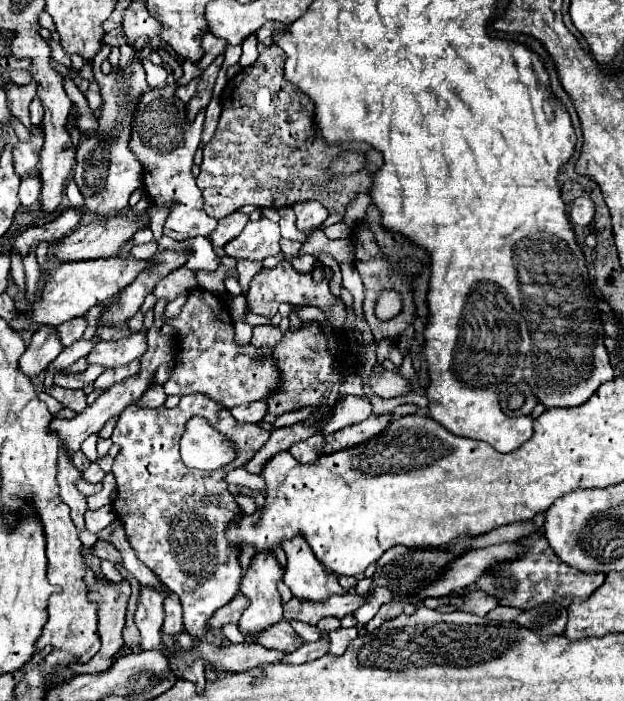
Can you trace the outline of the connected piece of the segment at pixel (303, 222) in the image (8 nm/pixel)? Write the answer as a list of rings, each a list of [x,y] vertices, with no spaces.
[[[302,202],[294,204],[292,208],[296,212],[296,226],[300,232],[310,232],[328,218],[328,212],[320,202]]]

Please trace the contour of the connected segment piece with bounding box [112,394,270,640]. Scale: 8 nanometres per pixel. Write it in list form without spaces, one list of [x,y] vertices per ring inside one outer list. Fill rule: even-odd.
[[[188,394],[180,400],[180,404],[176,408],[138,408],[136,404],[128,406],[122,416],[118,418],[116,426],[114,426],[114,434],[112,434],[112,442],[120,446],[120,452],[114,460],[112,466],[112,474],[116,478],[116,496],[112,502],[112,508],[116,512],[116,516],[120,518],[120,522],[126,526],[126,538],[132,544],[134,552],[138,554],[138,558],[162,580],[162,584],[174,592],[184,608],[184,628],[186,634],[190,634],[192,638],[200,640],[208,634],[210,626],[208,620],[212,618],[212,614],[226,606],[234,594],[238,592],[240,580],[242,580],[242,570],[238,564],[238,552],[226,542],[224,538],[224,528],[228,522],[234,520],[234,516],[240,512],[238,504],[234,502],[234,496],[228,492],[224,476],[226,472],[244,466],[246,460],[250,460],[250,456],[254,452],[258,452],[262,448],[262,444],[268,440],[270,432],[260,428],[258,424],[242,424],[236,422],[230,416],[230,410],[216,404],[214,400],[206,398],[204,394]],[[194,416],[202,416],[206,418],[214,430],[218,430],[220,434],[226,434],[226,438],[232,438],[232,442],[238,446],[238,456],[234,462],[230,462],[230,466],[218,468],[218,470],[192,470],[188,466],[184,466],[184,462],[180,460],[178,454],[178,444],[182,438],[182,430],[186,430],[186,422]]]

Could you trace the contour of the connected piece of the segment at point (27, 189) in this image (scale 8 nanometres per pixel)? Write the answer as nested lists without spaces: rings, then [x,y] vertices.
[[[32,176],[32,178],[24,178],[20,184],[20,204],[22,208],[30,208],[38,196],[40,196],[40,178]]]

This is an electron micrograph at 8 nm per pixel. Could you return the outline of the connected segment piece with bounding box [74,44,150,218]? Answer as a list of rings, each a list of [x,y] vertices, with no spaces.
[[[122,44],[120,52],[122,52],[120,64],[112,68],[108,76],[96,76],[104,100],[104,108],[100,114],[100,128],[92,132],[88,140],[84,140],[76,150],[74,182],[78,184],[84,196],[86,210],[94,212],[98,218],[124,214],[130,208],[128,206],[130,194],[142,186],[142,164],[130,152],[128,140],[130,140],[130,124],[136,102],[146,90],[150,90],[150,86],[146,84],[146,74],[142,62],[134,54],[134,48],[130,44]]]

